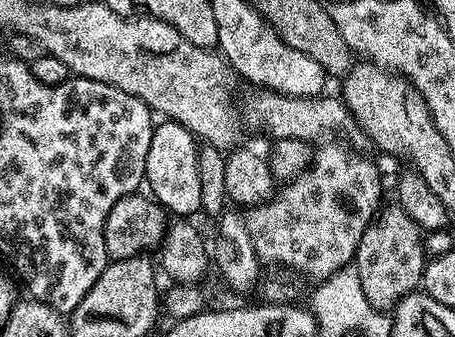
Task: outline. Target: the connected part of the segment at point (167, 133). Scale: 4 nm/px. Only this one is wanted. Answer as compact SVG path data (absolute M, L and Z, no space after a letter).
M165 119L160 123L153 127L150 150L146 152L144 178L147 191L165 213L176 218L195 217L195 212L201 211L202 202L202 182L198 178L197 137L173 120Z

